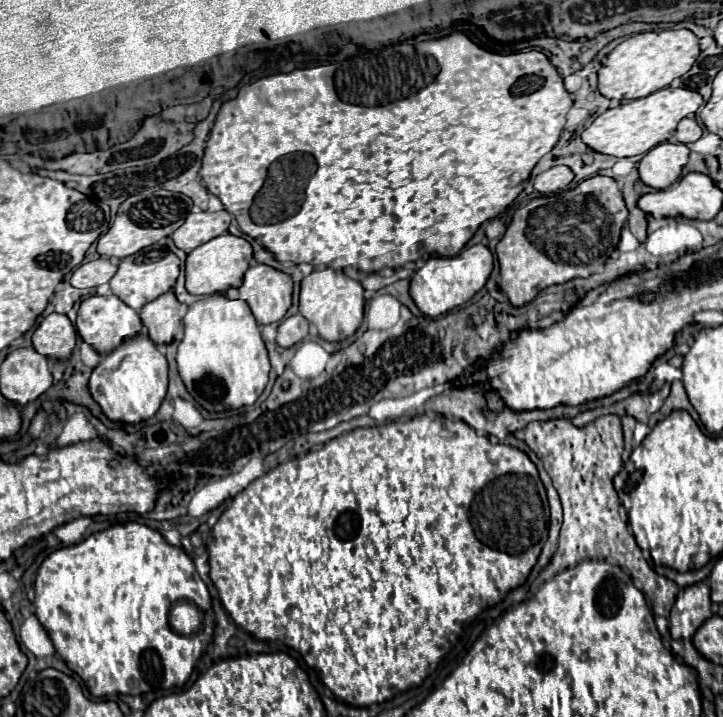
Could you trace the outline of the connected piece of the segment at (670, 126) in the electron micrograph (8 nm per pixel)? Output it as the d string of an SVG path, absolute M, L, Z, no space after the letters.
M662 88L646 98L638 98L626 104L620 104L618 108L606 110L600 114L584 132L582 140L586 146L590 146L594 152L616 156L616 158L630 158L630 156L642 156L650 152L654 146L666 142L676 132L676 126L682 118L692 116L702 106L702 96L688 88Z

